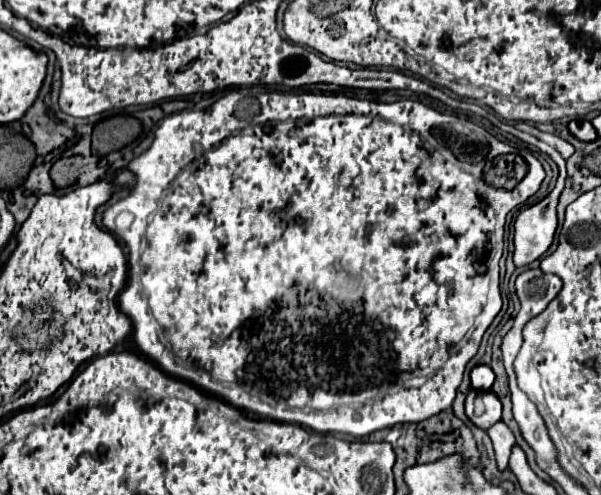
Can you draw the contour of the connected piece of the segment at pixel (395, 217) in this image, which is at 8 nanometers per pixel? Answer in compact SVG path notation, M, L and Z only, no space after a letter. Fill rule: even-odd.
M230 89L208 110L185 109L166 116L156 130L152 146L128 166L136 174L136 186L126 198L118 200L102 214L102 224L116 234L130 252L128 282L118 300L120 310L132 322L138 348L152 358L158 368L174 378L212 392L228 404L262 414L262 418L290 422L321 434L352 436L368 436L386 426L426 420L452 406L468 360L476 354L482 334L501 310L499 262L506 214L536 194L544 180L542 164L530 152L524 152L528 162L524 180L514 190L498 190L482 180L484 160L490 160L490 156L496 158L498 154L521 154L522 150L498 140L466 118L440 114L412 100L382 104L338 94L248 94ZM410 378L426 378L426 382L420 388L404 386ZM358 402L376 404L374 410L368 410L368 406L358 406Z

